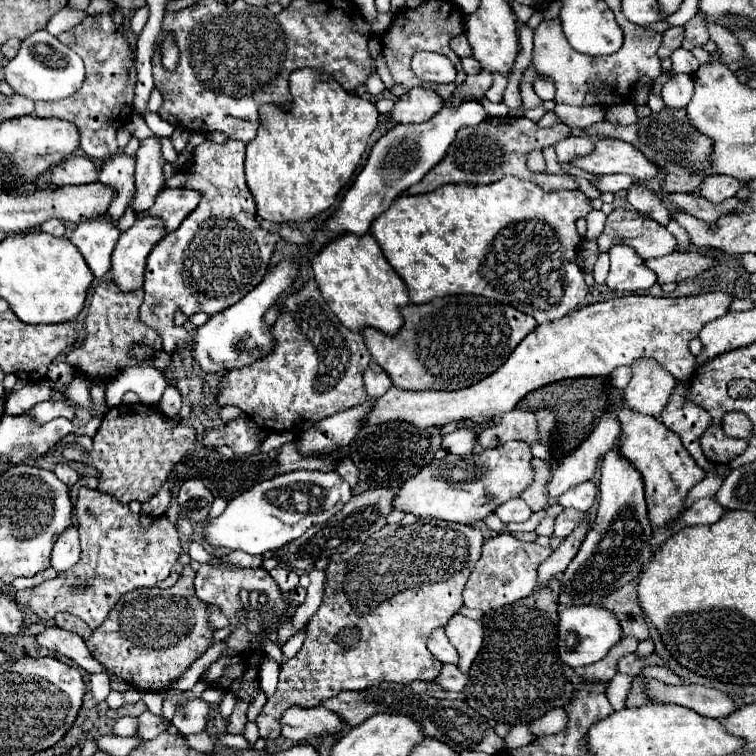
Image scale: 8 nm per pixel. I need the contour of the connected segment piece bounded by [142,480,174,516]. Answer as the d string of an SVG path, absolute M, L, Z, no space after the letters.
M168 480L168 484L166 484L156 496L152 496L148 502L142 504L142 510L144 510L144 512L148 510L146 514L154 514L154 516L164 514L166 506L168 506L168 502L170 502L170 498L172 498L172 488L174 488L174 480Z

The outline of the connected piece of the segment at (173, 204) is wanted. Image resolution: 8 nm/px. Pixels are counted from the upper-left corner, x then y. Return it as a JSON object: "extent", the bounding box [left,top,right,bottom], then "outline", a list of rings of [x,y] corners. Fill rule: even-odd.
{"extent":[136,188,200,232],"outline":[[[164,188],[158,192],[152,208],[146,212],[138,212],[136,218],[146,218],[146,216],[158,216],[164,222],[166,232],[174,232],[182,224],[182,220],[198,206],[200,202],[200,192],[186,190],[186,188]]]}

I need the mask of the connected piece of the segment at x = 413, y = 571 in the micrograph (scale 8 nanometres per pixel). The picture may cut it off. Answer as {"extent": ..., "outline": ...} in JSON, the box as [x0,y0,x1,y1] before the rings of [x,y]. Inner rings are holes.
{"extent":[256,516,482,738],"outline":[[[410,516],[410,520],[386,524],[366,542],[332,556],[326,568],[324,598],[318,612],[306,626],[306,640],[300,652],[282,664],[276,694],[266,700],[260,716],[256,718],[260,736],[278,738],[280,714],[292,704],[312,708],[336,692],[364,690],[382,680],[400,684],[410,684],[414,680],[436,680],[442,664],[426,648],[426,640],[464,606],[462,590],[474,564],[478,562],[480,548],[482,532],[474,526],[462,526],[446,520],[420,520]]]}

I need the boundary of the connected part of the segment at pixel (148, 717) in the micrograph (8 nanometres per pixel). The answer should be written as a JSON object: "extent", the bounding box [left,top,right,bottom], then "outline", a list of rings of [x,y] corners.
{"extent":[136,710,170,740],"outline":[[[144,710],[138,716],[138,722],[140,722],[140,728],[138,728],[136,736],[140,736],[142,740],[152,740],[152,738],[160,736],[162,732],[166,732],[168,726],[170,726],[170,720],[162,718],[162,716],[156,716],[150,710]]]}

